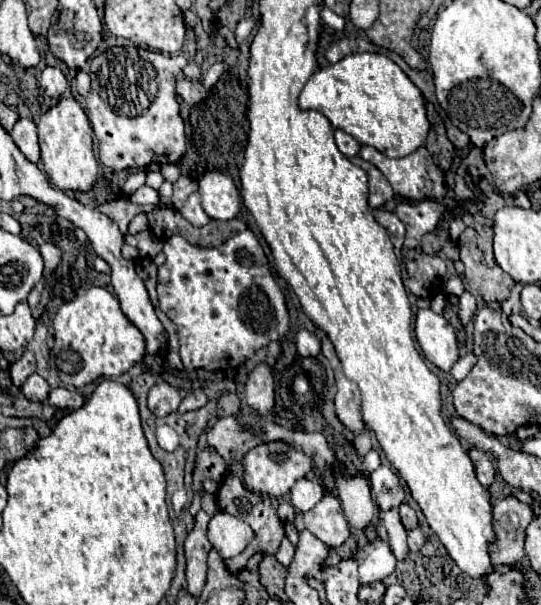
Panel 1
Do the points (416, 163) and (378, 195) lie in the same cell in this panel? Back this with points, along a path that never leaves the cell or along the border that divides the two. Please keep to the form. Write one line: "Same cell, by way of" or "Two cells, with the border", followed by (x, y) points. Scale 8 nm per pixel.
Two cells, with the border (359, 155), (364, 161), (373, 163), (382, 172), (382, 175), (390, 182), (396, 197)

